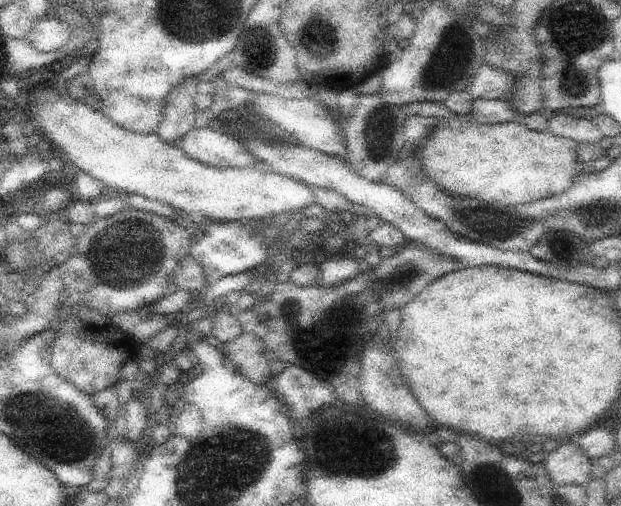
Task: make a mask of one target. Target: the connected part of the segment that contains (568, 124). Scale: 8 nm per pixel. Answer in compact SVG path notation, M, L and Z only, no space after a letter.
M554 112L554 118L550 120L546 130L558 138L570 138L578 144L592 144L592 146L598 146L604 138L604 134L598 130L594 120L562 116L558 112Z

